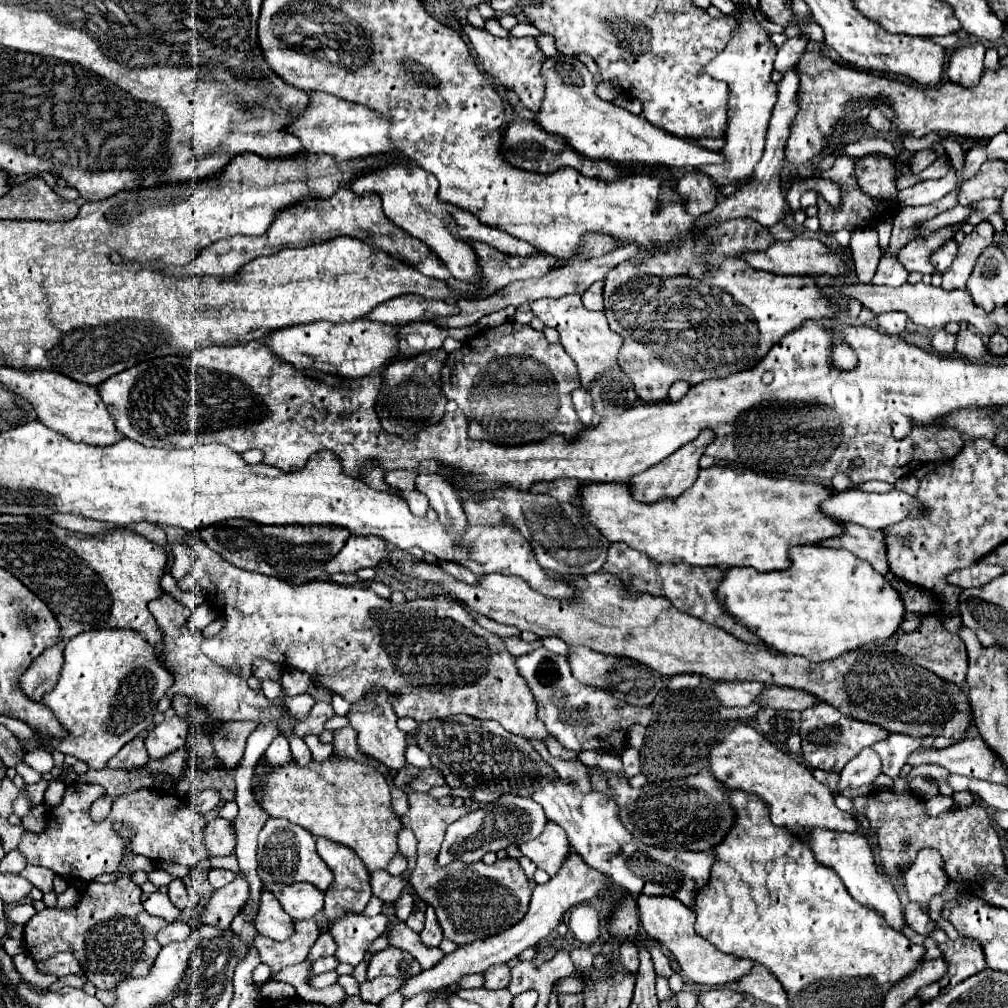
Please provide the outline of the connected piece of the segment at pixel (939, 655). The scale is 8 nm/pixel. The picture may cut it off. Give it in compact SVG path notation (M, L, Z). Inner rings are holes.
M923 616L921 618L921 626L915 632L903 634L897 642L897 650L911 658L915 664L935 672L939 678L953 682L953 684L963 684L965 682L965 674L967 674L967 652L965 652L965 644L963 640L959 640L959 636L955 632L947 632L947 628L943 628L943 622L939 620L939 616Z

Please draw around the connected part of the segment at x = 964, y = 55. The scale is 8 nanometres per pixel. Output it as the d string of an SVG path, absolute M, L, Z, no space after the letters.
M973 44L973 46L959 46L949 56L949 68L947 78L951 82L963 84L963 86L977 86L981 72L983 72L983 56L985 46Z

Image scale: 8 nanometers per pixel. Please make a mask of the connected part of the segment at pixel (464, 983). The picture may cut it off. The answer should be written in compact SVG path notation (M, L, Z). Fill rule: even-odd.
M469 974L469 976L463 976L459 982L461 988L483 988L483 984L485 984L483 974Z

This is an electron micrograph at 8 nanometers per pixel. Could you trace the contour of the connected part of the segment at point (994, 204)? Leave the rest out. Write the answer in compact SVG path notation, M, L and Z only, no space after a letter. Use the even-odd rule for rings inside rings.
M981 200L981 202L975 202L973 206L977 206L977 210L981 210L981 220L987 220L989 214L999 210L999 202L1001 200Z

